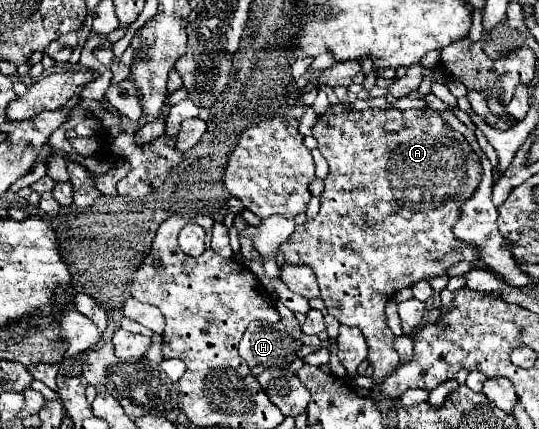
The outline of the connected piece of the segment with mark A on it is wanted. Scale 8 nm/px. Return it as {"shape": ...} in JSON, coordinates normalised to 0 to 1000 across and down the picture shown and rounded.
{"shape":[[[612,242],[597,270],[590,270],[579,317],[590,331],[590,350],[605,368],[612,401],[601,420],[597,480],[586,508],[568,513],[538,545],[538,555],[516,573],[527,592],[527,611],[542,620],[579,620],[594,690],[609,727],[646,760],[672,769],[686,816],[683,844],[694,853],[694,895],[724,872],[742,844],[727,811],[731,779],[716,760],[712,713],[742,671],[761,671],[779,653],[798,653],[831,634],[846,611],[879,611],[887,578],[842,555],[842,522],[857,499],[857,471],[879,457],[894,420],[894,387],[887,359],[846,312],[813,266],[790,256],[638,256]]]}

